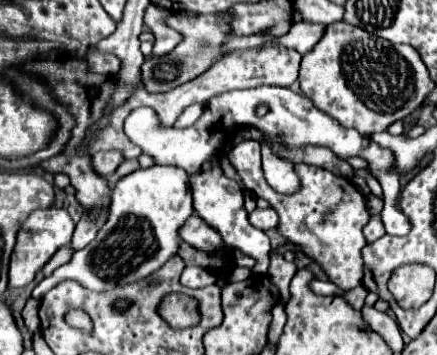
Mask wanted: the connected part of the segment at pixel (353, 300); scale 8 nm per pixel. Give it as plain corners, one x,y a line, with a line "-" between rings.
357,286
357,288
353,288
353,290
347,290
343,296
347,298
347,302
349,302
355,310
359,310
359,308
363,306
363,302
365,302
367,290
365,290
365,288
361,288
361,286

